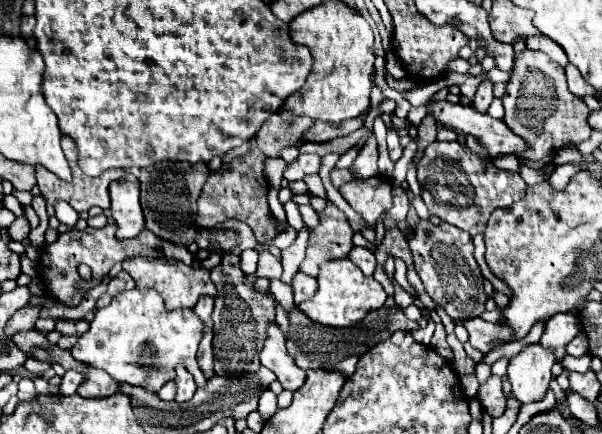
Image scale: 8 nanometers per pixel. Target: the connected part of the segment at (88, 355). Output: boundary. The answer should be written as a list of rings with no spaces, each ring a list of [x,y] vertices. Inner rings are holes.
[[[134,288],[118,292],[106,308],[96,310],[90,330],[78,338],[70,352],[78,362],[106,370],[116,382],[158,392],[174,376],[174,364],[184,364],[198,386],[206,384],[196,362],[200,336],[202,322],[194,310],[166,310],[158,292],[148,290],[146,294]]]

